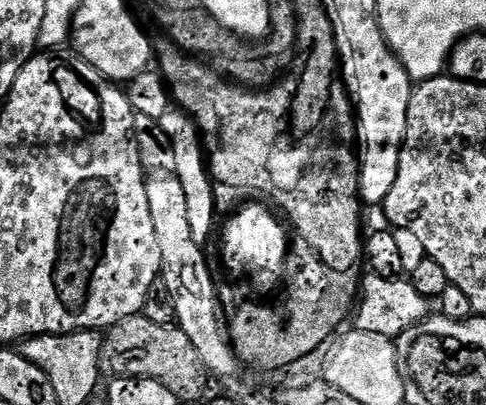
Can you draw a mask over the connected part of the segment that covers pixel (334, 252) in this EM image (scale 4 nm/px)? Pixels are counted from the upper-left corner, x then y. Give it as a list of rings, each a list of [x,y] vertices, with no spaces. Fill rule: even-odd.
[[[159,37],[159,41],[153,42],[152,53],[156,58],[156,69],[158,65],[166,80],[165,88],[173,104],[193,119],[202,139],[220,147],[220,153],[208,158],[213,180],[219,186],[231,185],[234,189],[255,189],[258,193],[267,193],[286,212],[295,231],[306,240],[294,241],[286,255],[286,261],[294,263],[292,269],[298,275],[292,275],[292,281],[284,281],[286,302],[282,305],[282,321],[273,308],[262,313],[262,303],[238,305],[234,314],[228,317],[230,344],[243,366],[282,369],[302,360],[326,340],[329,342],[343,328],[341,325],[345,321],[347,324],[360,297],[360,293],[352,293],[351,298],[350,291],[346,291],[352,281],[360,281],[359,278],[348,277],[346,281],[318,279],[318,257],[330,261],[330,265],[338,265],[338,269],[346,269],[346,265],[358,269],[364,257],[364,205],[358,191],[360,166],[356,152],[356,114],[350,95],[346,89],[334,89],[336,117],[322,123],[322,139],[302,139],[302,149],[276,149],[276,139],[272,137],[272,129],[276,133],[276,115],[274,123],[228,125],[222,121],[222,125],[226,125],[226,133],[214,135],[218,129],[216,125],[222,119],[224,79],[216,70],[209,69],[205,60],[186,53],[169,37]]]

